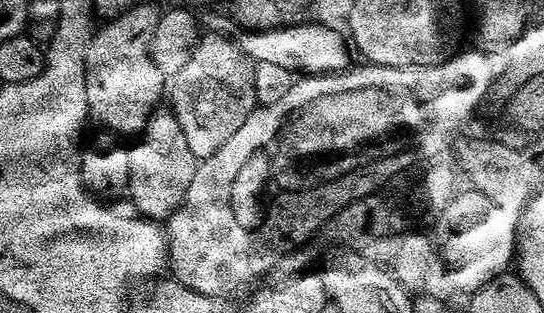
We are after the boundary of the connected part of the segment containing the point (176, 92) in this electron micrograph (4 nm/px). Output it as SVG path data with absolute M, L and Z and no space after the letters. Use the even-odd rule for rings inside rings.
M208 33L194 47L190 63L171 78L170 112L178 119L178 127L182 127L182 135L186 135L186 143L190 143L190 151L194 151L197 159L214 155L256 108L255 70L255 64L236 46L233 38Z

